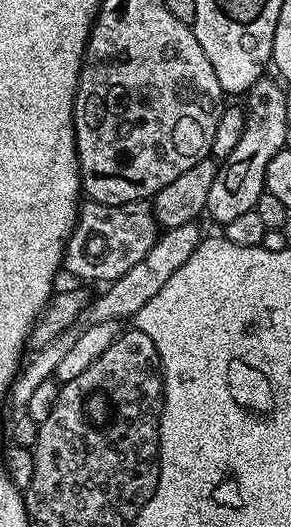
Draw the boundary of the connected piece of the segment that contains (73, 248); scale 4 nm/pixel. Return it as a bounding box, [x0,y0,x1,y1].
[62,199,161,281]

